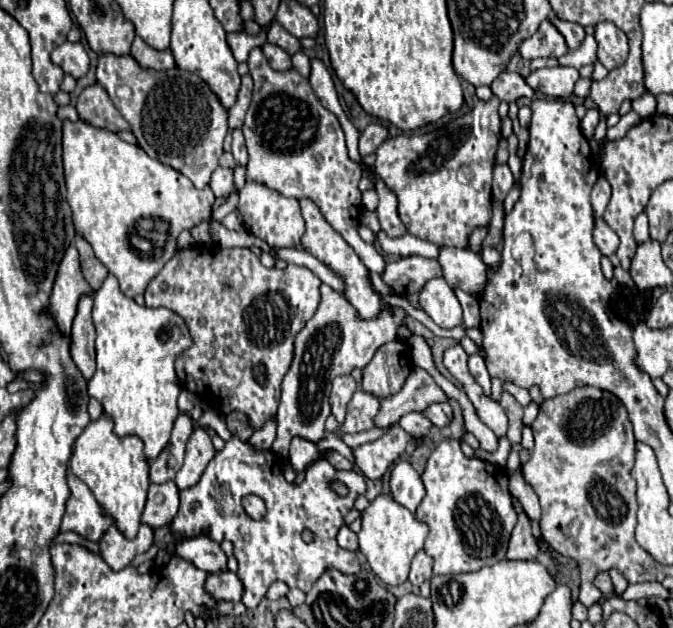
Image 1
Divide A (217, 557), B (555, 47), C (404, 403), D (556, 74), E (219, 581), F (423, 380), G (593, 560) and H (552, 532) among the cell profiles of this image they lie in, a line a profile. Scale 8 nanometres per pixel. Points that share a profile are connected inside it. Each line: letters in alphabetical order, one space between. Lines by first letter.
A
B
C F
D
E
G H

